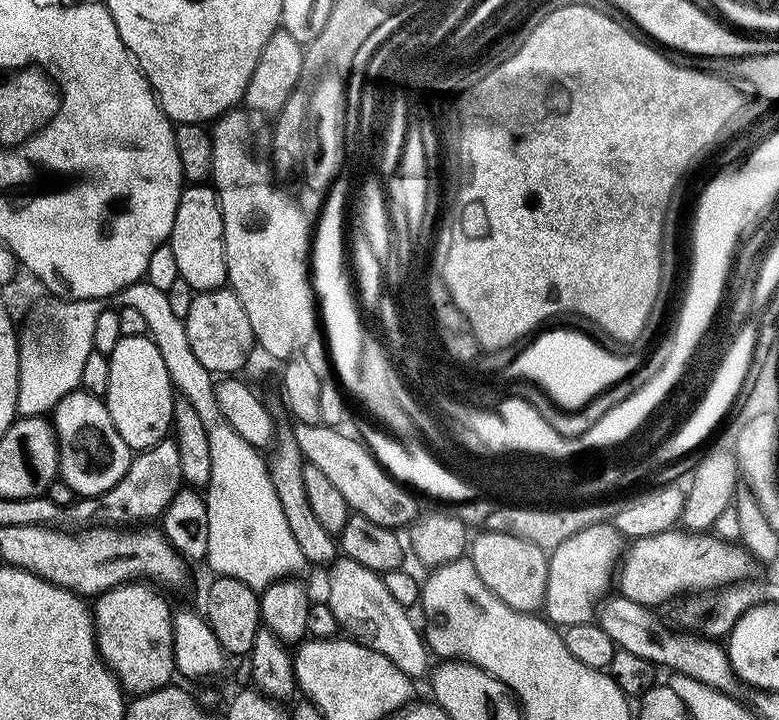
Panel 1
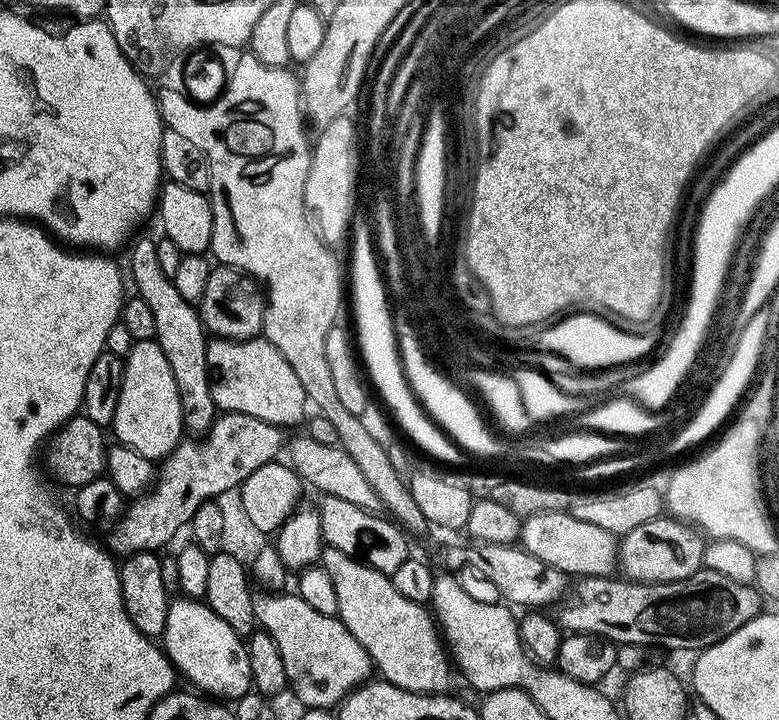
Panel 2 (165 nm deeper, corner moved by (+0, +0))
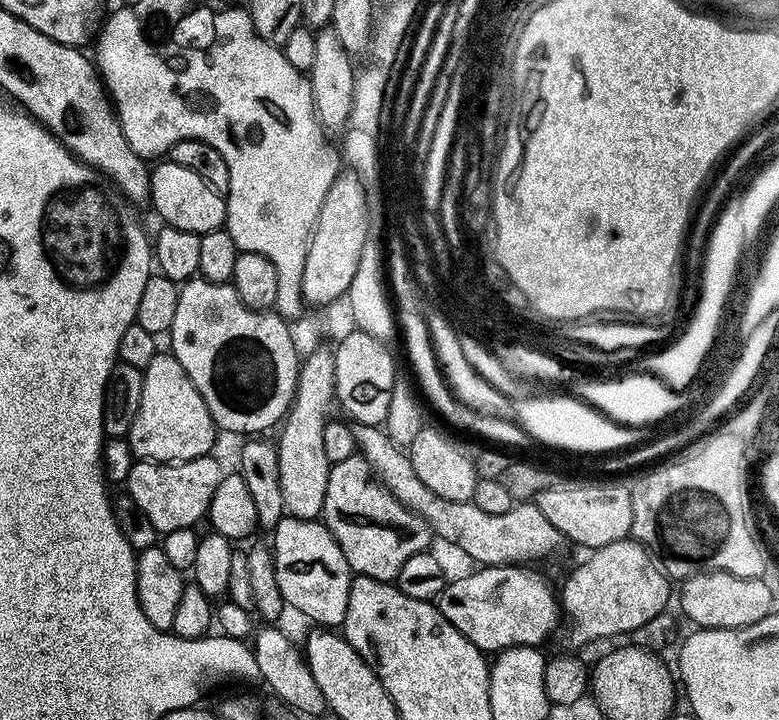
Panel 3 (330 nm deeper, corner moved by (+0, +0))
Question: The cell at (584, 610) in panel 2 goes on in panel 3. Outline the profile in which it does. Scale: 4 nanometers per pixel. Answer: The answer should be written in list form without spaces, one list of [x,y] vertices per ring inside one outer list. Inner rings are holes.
[[[480,566],[475,569],[477,572],[472,572],[469,576],[460,576],[457,580],[455,578],[449,579],[448,585],[442,590],[442,594],[438,598],[439,610],[446,618],[446,622],[450,622],[450,626],[454,626],[466,639],[474,642],[474,646],[478,646],[481,652],[485,654],[499,654],[505,648],[517,648],[518,646],[534,648],[543,645],[543,640],[555,630],[556,623],[562,620],[562,604],[557,593],[556,596],[552,593],[551,586],[538,573],[531,572],[530,569],[531,567],[528,566]]]

